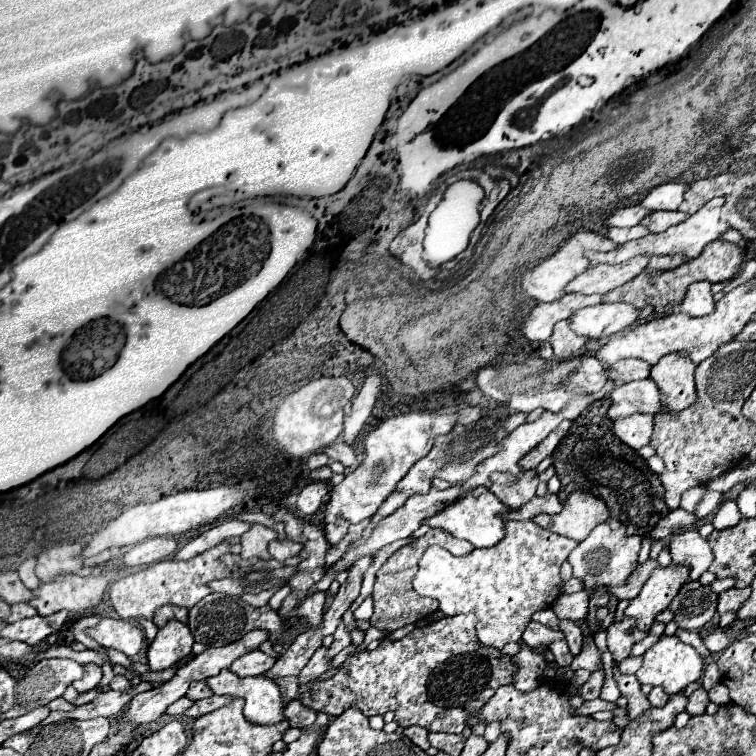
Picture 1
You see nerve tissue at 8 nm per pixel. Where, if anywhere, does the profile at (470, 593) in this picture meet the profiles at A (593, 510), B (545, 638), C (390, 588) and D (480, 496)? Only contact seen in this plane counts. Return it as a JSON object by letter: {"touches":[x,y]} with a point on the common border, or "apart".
{"A":{"touches":[554,532]},"B":{"touches":[525,628]},"C":{"touches":[418,567]},"D":{"touches":[498,541]}}

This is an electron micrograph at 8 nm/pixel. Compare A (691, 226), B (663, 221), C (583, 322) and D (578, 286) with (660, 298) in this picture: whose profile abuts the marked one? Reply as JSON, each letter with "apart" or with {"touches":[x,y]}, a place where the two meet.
{"A":{"touches":[702,249]},"B":"apart","C":{"touches":[624,301]},"D":{"touches":[625,282]}}

